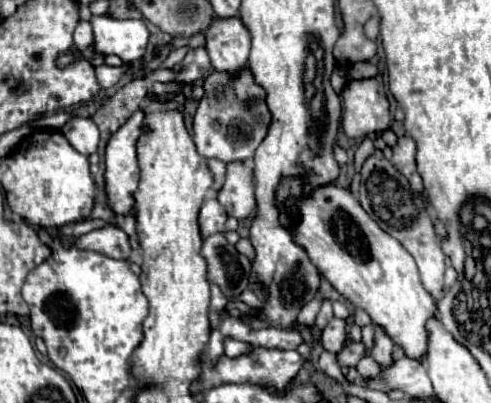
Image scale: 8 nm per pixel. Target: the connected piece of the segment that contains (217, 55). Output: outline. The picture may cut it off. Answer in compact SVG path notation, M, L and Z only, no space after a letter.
M214 17L212 25L206 29L206 51L214 69L238 73L248 65L250 55L250 31L242 19L234 17Z

